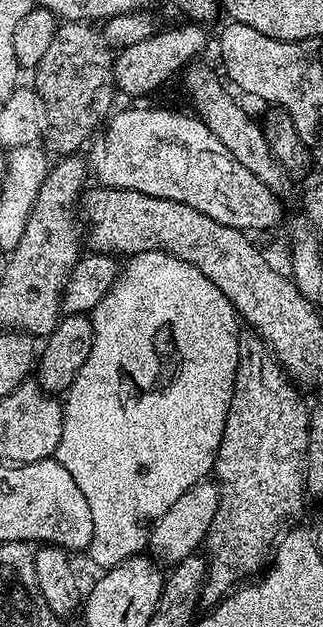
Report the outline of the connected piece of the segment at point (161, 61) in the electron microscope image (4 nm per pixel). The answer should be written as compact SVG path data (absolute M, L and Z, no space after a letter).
M190 21L184 22L184 27L171 27L168 31L156 30L145 41L132 47L122 48L114 56L115 86L127 95L151 95L162 83L178 76L188 65L194 64L195 59L207 47L206 26Z

